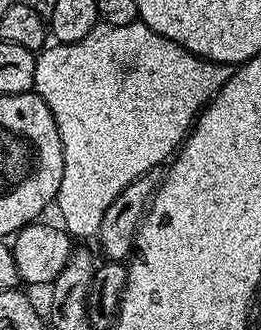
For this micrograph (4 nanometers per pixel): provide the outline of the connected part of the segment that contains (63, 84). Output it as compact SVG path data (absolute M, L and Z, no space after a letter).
M140 19L127 23L127 27L99 23L79 43L50 44L36 58L33 89L51 107L63 143L63 179L55 209L61 212L60 224L73 239L98 236L103 213L115 197L128 184L164 166L176 154L201 110L231 79L230 66L196 57L179 43L151 31Z

